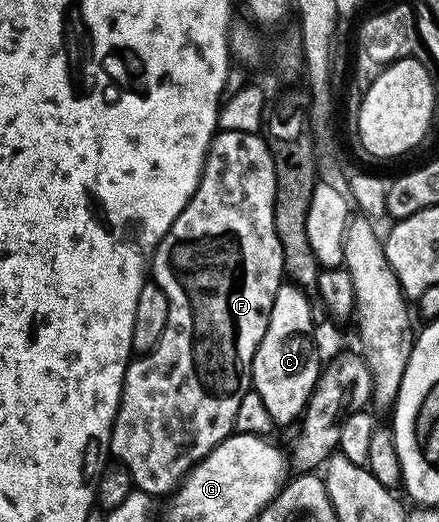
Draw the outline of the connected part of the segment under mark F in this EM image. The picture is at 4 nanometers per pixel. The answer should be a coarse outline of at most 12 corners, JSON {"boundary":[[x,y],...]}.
{"boundary":[[222,130],[151,257],[110,456],[170,495],[235,429],[284,284],[277,175]]}

